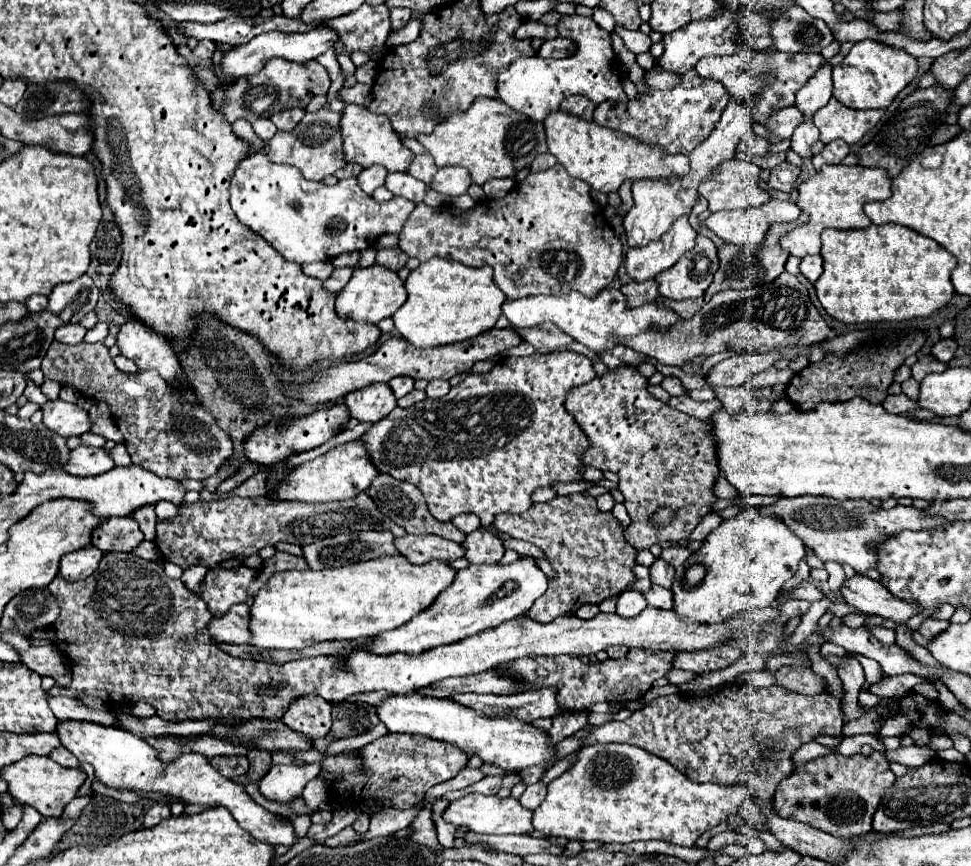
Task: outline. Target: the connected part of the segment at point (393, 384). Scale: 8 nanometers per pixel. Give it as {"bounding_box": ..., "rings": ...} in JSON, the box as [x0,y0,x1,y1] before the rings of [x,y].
{"bounding_box":[389,377,415,399],"rings":[[[393,377],[389,381],[389,387],[393,389],[395,397],[399,399],[399,397],[407,395],[409,391],[413,391],[413,383],[415,383],[415,379],[409,379],[409,377]]]}

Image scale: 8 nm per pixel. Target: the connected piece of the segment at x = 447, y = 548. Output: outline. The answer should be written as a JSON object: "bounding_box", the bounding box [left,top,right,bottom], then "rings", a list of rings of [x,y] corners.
{"bounding_box":[395,535,465,565],"rings":[[[405,535],[401,539],[395,539],[395,547],[409,559],[409,563],[417,565],[431,559],[455,561],[457,557],[465,555],[465,547],[461,543],[441,539],[439,535]]]}

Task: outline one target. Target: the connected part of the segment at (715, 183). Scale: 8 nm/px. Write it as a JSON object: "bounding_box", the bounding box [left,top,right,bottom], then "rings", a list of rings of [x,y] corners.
{"bounding_box":[701,159,769,211],"rings":[[[731,159],[715,169],[711,179],[701,187],[701,195],[709,201],[709,211],[749,209],[769,201],[759,187],[761,169],[755,163]]]}

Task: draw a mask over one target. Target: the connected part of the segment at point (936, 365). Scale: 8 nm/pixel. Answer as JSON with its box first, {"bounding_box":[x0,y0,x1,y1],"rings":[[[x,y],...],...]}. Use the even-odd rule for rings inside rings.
{"bounding_box":[911,355,947,381],"rings":[[[933,355],[919,357],[919,361],[911,367],[913,379],[917,379],[917,381],[923,381],[923,377],[929,373],[943,373],[945,369],[947,369],[947,365],[941,363],[939,359],[933,359]]]}

